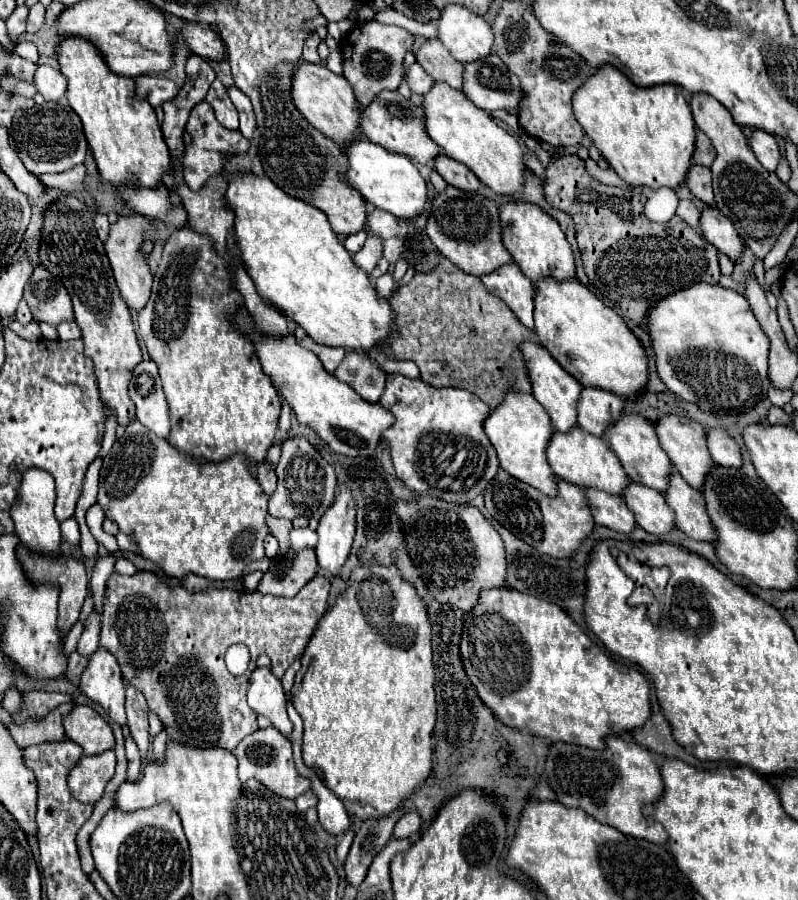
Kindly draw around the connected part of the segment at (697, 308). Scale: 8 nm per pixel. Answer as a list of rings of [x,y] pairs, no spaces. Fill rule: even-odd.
[[[695,283],[685,291],[677,291],[667,299],[659,301],[647,315],[649,335],[657,355],[657,373],[661,381],[683,401],[695,403],[703,411],[711,411],[725,417],[735,417],[745,411],[751,411],[759,401],[767,397],[769,391],[769,337],[761,331],[757,317],[753,315],[749,301],[721,285]]]

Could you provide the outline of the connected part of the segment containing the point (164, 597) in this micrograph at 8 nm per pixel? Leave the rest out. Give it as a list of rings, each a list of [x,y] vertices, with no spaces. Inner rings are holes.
[[[139,571],[133,577],[111,573],[103,597],[101,613],[101,639],[99,645],[111,651],[123,671],[123,679],[141,689],[147,705],[159,715],[167,727],[169,739],[191,747],[223,747],[233,751],[247,735],[257,731],[257,713],[247,703],[247,681],[255,669],[255,659],[265,653],[271,659],[273,673],[285,673],[289,665],[305,651],[313,627],[317,627],[321,615],[327,611],[329,579],[315,575],[295,597],[273,595],[241,595],[233,589],[207,589],[189,593],[183,587],[169,587],[159,581],[151,571]],[[243,643],[251,651],[249,669],[235,677],[227,671],[223,655],[229,645]]]

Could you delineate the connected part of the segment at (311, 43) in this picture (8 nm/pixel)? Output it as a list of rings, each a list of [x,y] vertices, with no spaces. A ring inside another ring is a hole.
[[[311,35],[305,41],[305,47],[303,47],[303,59],[305,61],[309,61],[309,63],[321,63],[321,57],[317,53],[317,45],[319,45],[319,37],[317,35]]]

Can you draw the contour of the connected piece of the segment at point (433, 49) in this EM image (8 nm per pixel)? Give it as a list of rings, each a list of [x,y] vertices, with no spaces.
[[[429,39],[417,51],[417,63],[421,63],[435,81],[443,81],[453,89],[463,89],[465,65],[453,59],[453,55],[449,55],[449,49],[445,49],[439,39]]]

